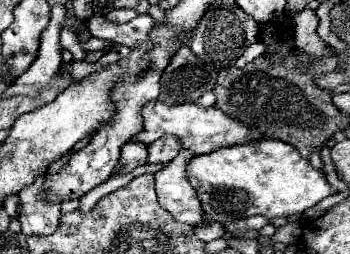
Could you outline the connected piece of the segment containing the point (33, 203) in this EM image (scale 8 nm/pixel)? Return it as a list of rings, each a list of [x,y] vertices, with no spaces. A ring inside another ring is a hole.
[[[38,174],[36,180],[20,190],[20,224],[24,234],[50,234],[56,230],[56,222],[60,218],[60,210],[46,210],[46,208],[60,208],[60,204],[48,202],[44,196],[44,174]]]

